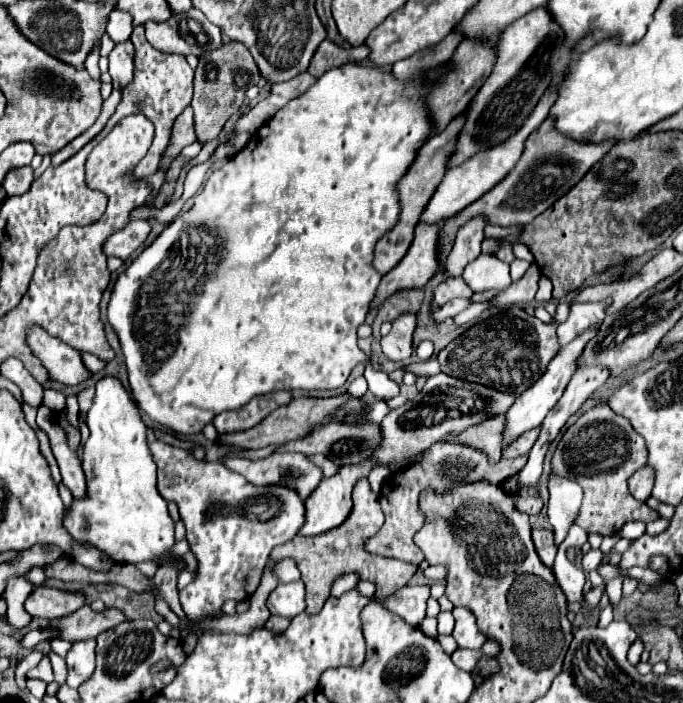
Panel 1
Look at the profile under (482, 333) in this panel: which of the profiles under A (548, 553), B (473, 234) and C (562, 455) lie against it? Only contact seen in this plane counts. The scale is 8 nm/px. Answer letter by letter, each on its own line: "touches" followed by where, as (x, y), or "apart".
A: apart
B: apart
C: apart

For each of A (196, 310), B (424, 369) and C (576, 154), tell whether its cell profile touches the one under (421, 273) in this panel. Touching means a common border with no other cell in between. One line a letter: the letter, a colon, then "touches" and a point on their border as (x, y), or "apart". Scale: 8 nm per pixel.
A: touches (375, 293)
B: apart
C: touches (437, 245)

